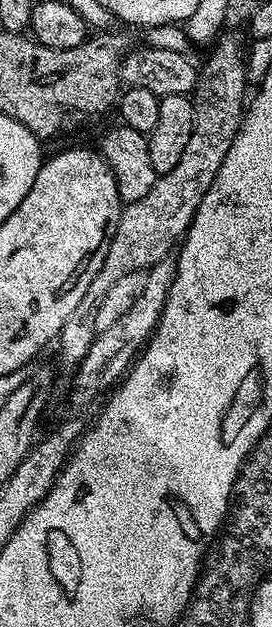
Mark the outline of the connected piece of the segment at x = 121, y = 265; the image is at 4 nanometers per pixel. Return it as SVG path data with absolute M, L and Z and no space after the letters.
M223 38L211 47L213 50L209 52L204 66L202 62L199 67L196 89L191 95L194 132L186 144L186 152L182 152L182 160L178 160L177 166L170 168L170 172L159 175L154 188L150 188L142 200L127 203L121 209L114 240L110 240L110 252L106 252L106 260L102 268L98 268L98 276L90 280L86 296L82 296L66 324L62 324L58 347L61 360L69 368L79 366L90 352L90 344L94 344L98 333L98 307L107 290L122 276L135 270L147 271L149 266L158 264L158 260L169 257L177 249L178 243L188 233L198 204L202 204L202 196L206 196L214 176L218 176L218 168L222 168L222 160L226 160L226 152L230 152L234 144L234 136L240 131L240 121L244 119L246 109L244 85L248 82L248 70L244 67L243 48L234 39Z

